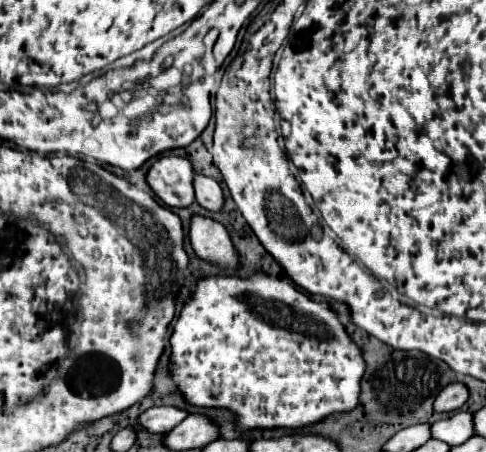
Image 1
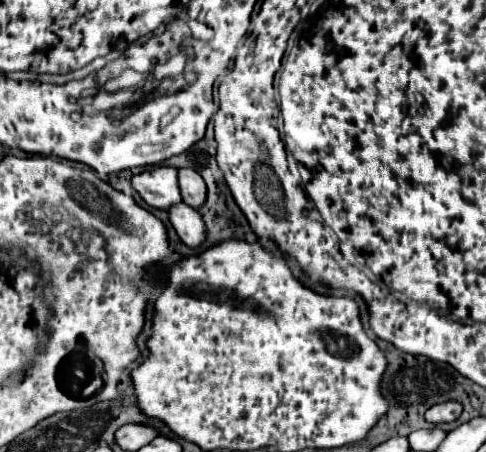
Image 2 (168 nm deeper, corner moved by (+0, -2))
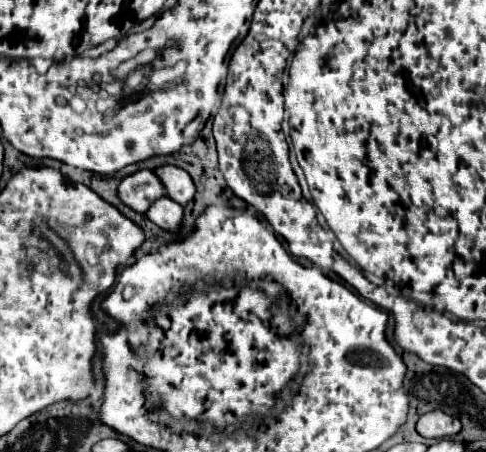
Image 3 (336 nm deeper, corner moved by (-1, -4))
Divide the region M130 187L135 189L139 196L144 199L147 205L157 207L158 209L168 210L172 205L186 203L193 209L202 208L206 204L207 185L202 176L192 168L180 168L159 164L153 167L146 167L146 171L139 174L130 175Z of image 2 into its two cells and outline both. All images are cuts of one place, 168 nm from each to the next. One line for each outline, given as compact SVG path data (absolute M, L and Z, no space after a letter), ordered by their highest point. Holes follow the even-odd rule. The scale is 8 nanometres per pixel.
M159 164L153 167L146 167L146 171L139 174L132 173L130 175L130 187L135 189L139 196L144 199L147 205L157 207L158 209L168 210L172 205L183 203L182 195L178 185L178 169L173 166Z
M192 168L178 169L178 185L182 200L189 207L197 210L206 204L207 185L196 170Z

